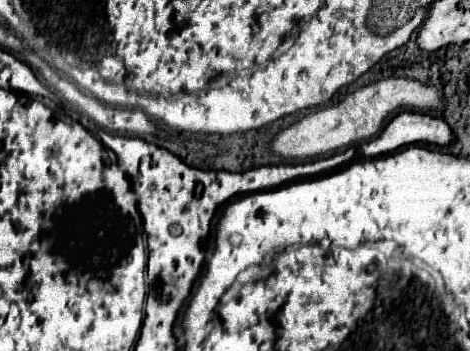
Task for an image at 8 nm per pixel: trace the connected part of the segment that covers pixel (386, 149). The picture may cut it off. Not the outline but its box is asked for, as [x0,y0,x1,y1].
[362,111,454,158]

